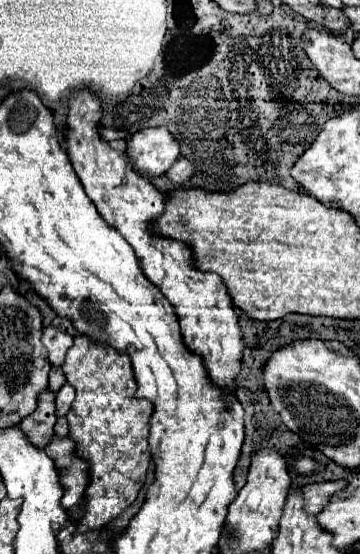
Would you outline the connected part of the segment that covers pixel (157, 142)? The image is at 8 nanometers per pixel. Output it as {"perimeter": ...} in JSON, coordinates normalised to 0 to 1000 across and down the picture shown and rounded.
{"perimeter":[[[456,227],[400,231],[356,253],[350,278],[394,318],[456,318],[500,285],[500,260]]]}

